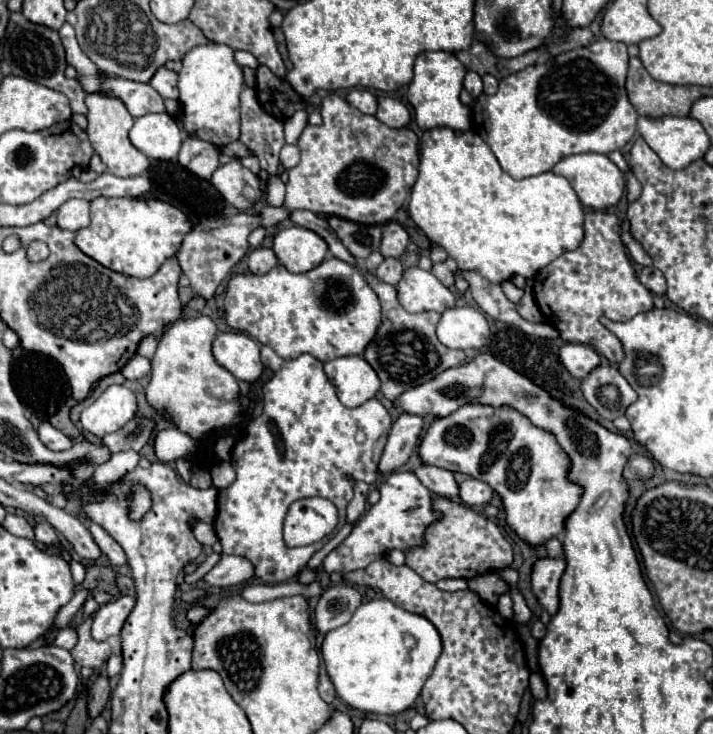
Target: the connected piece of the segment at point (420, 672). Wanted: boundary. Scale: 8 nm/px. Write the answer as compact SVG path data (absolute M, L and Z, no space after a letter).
M389 599L363 603L349 623L325 635L323 661L337 697L363 713L393 715L409 709L441 655L441 637L431 621L409 613Z

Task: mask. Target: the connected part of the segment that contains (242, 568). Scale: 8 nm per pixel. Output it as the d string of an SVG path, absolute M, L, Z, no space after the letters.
M220 542L213 545L213 550L221 559L217 561L217 565L203 577L209 585L217 585L217 587L231 587L231 585L241 585L249 579L255 577L255 567L249 559L239 557L239 555L225 555L222 552Z

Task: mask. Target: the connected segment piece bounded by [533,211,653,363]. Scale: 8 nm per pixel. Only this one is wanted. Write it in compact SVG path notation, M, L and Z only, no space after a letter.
M587 211L583 243L575 251L565 251L541 269L535 277L533 293L545 321L559 331L563 341L591 345L611 363L623 359L623 347L621 341L603 327L601 317L611 321L629 321L637 313L653 309L653 295L639 283L621 243L619 219L613 213L601 211Z

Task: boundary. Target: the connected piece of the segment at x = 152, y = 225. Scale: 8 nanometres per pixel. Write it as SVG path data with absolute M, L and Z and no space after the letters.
M107 199L91 201L91 225L77 231L77 247L101 265L131 277L151 277L165 259L173 257L183 237L191 231L191 223L177 207L159 199Z

